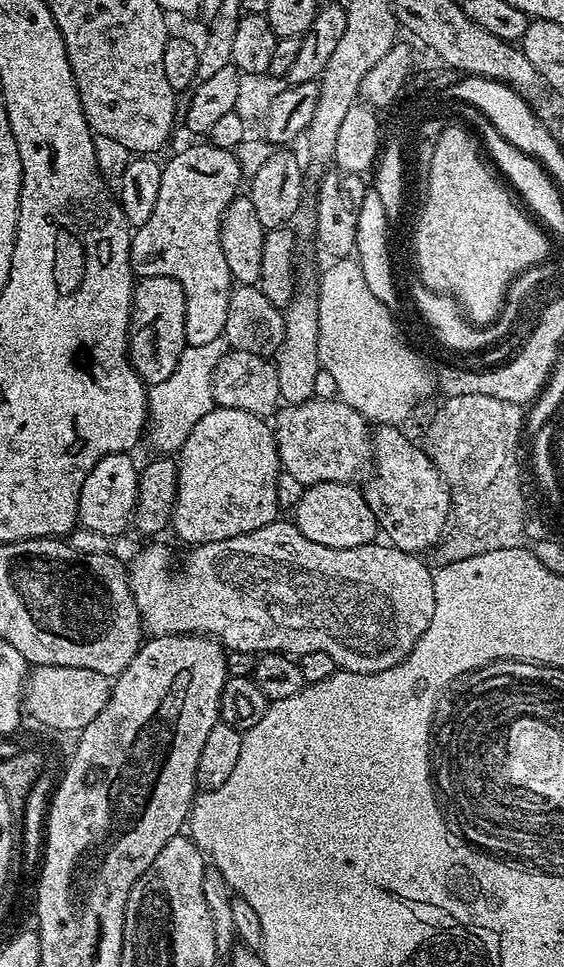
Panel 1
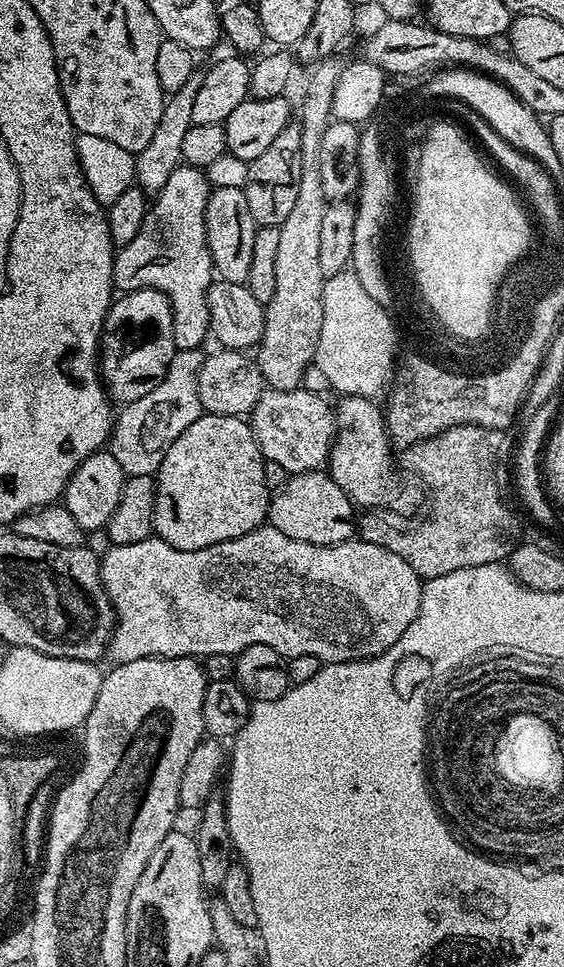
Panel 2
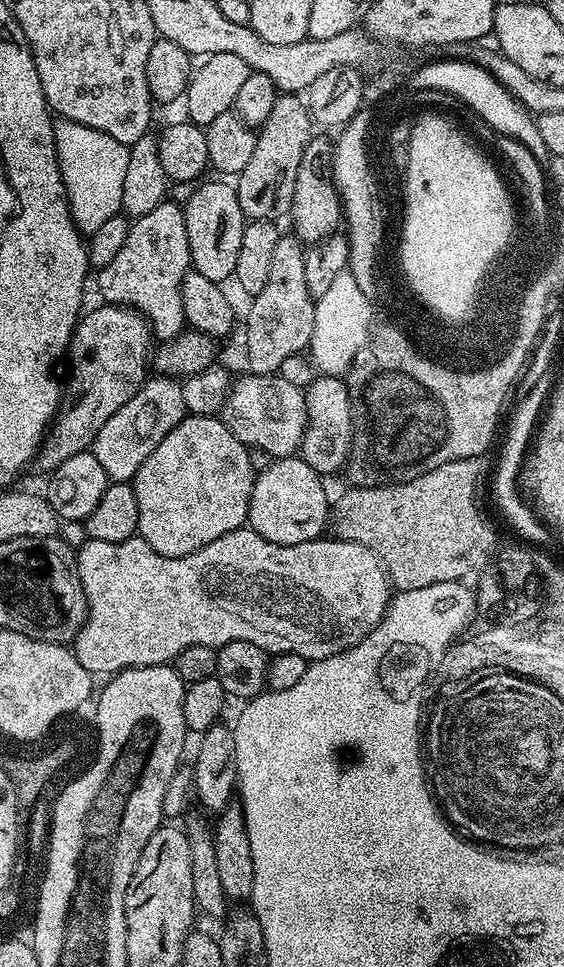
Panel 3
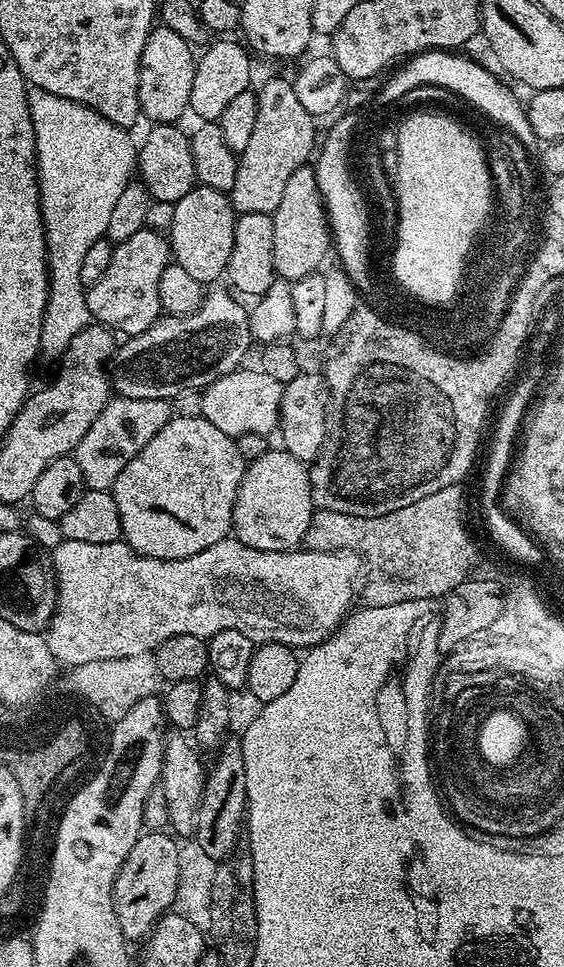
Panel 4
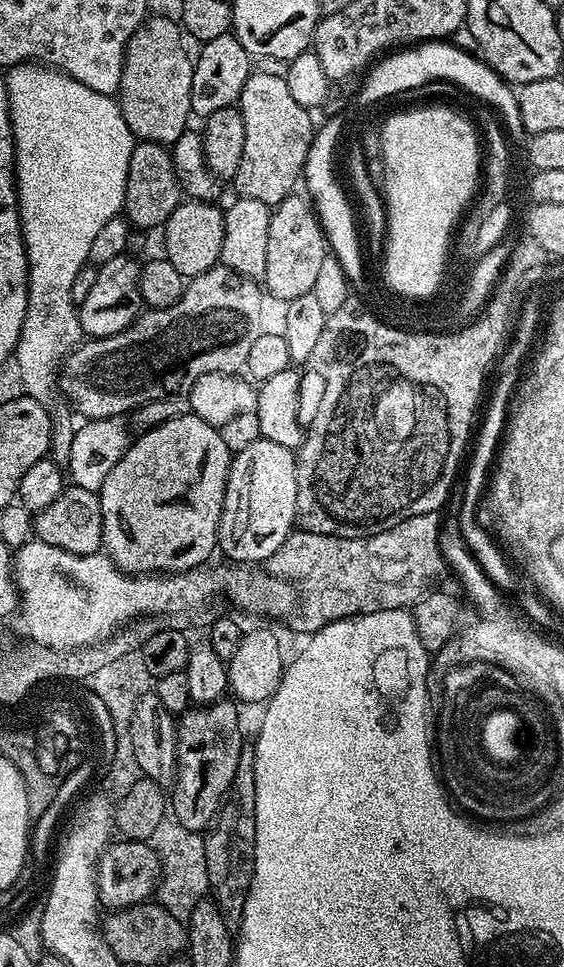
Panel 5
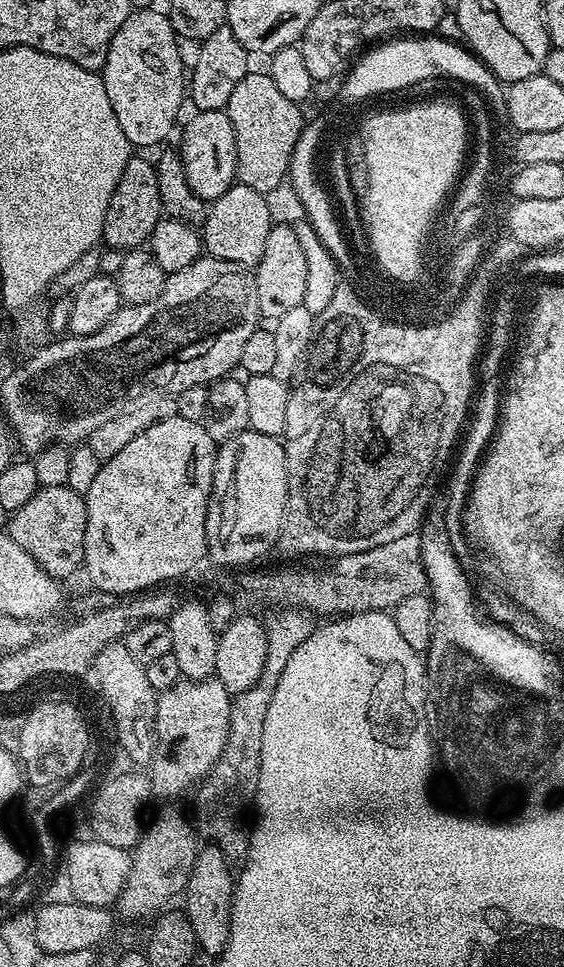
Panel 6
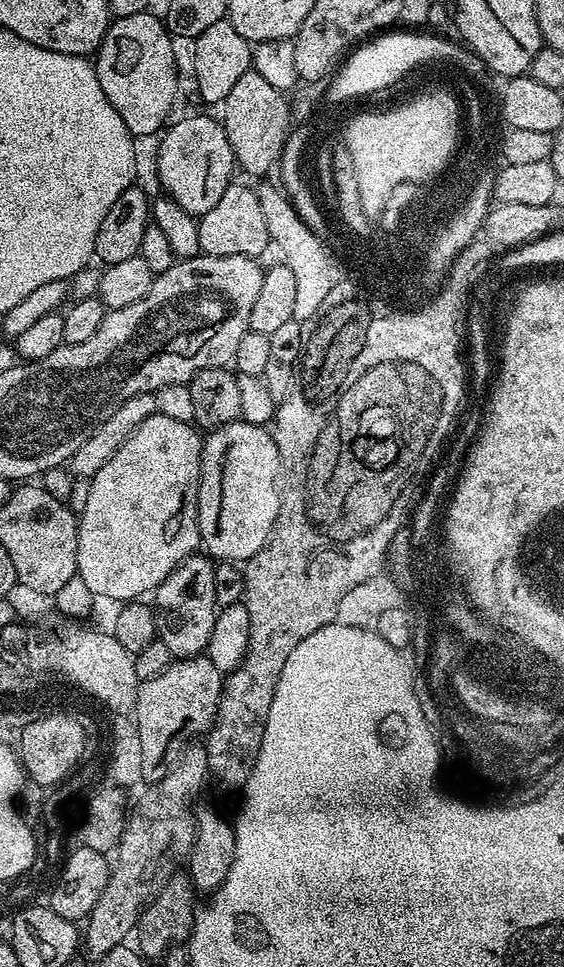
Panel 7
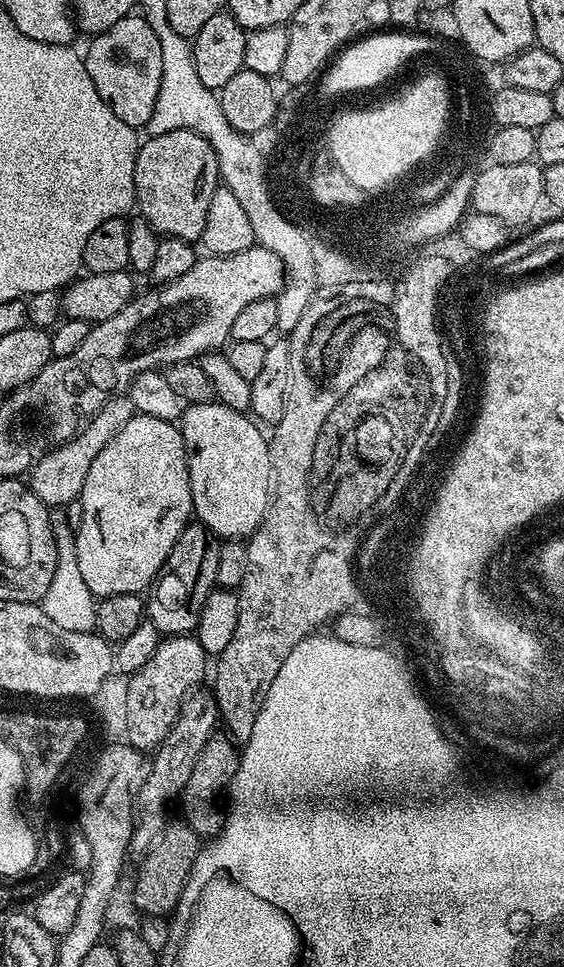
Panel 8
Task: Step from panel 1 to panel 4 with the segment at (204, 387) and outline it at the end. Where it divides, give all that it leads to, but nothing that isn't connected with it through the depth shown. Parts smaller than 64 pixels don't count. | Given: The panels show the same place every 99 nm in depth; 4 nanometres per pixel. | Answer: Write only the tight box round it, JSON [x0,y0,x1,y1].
[74,396,173,492]

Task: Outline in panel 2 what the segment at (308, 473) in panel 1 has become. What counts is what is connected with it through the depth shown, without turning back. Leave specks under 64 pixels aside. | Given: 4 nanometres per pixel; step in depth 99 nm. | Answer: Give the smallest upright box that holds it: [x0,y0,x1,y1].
[250,386,336,474]

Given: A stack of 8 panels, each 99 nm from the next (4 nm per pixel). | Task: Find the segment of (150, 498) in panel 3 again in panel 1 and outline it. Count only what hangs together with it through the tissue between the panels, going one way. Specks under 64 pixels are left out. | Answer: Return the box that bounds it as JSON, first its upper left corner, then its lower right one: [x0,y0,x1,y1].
[170,406,282,546]

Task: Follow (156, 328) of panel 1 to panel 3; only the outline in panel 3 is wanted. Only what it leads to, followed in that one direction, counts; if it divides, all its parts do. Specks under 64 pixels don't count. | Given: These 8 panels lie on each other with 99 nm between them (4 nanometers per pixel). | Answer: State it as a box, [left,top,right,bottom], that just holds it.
[34,302,154,474]

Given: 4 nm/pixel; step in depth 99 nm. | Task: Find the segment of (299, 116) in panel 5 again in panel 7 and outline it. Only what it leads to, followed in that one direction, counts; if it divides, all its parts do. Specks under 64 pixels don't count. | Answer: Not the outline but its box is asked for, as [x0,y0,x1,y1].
[218,70,290,176]

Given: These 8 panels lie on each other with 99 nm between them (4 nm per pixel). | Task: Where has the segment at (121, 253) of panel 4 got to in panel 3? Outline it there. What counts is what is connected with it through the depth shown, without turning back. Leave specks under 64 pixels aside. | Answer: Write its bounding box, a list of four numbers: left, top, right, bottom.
[94,202,191,342]

